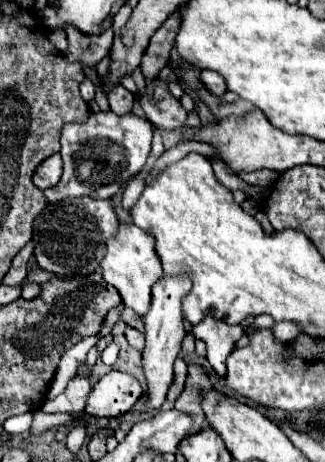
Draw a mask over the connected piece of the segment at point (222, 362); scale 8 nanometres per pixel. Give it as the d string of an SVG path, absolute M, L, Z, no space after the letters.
M208 316L192 328L192 334L206 342L208 362L220 376L224 376L226 374L226 358L236 348L238 338L244 334L242 326L228 326L220 320L214 320L212 316Z

